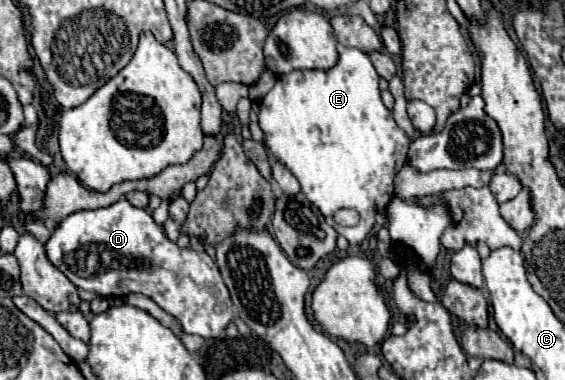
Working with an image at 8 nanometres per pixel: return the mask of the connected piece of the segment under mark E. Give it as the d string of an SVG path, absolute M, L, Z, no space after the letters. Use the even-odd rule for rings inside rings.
M343 48L339 62L331 70L293 70L277 76L275 86L261 100L259 126L265 132L265 144L299 180L303 194L313 206L321 210L325 220L349 240L349 244L361 244L375 226L377 212L383 212L393 198L393 178L407 164L407 150L411 140L395 124L391 112L385 108L379 92L379 74L369 56L357 48ZM341 208L355 208L361 216L353 228L343 228L333 222L333 216Z

